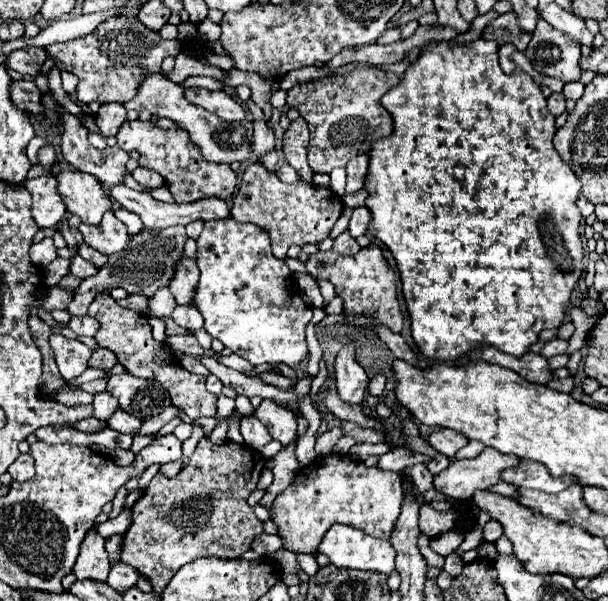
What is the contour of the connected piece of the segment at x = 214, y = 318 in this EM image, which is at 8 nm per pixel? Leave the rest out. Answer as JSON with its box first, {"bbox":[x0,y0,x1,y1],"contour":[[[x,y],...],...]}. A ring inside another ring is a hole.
{"bbox":[194,217,312,369],"contour":[[[232,217],[226,219],[212,219],[204,223],[204,231],[196,240],[196,263],[200,269],[200,281],[196,287],[194,307],[204,317],[204,329],[224,347],[232,349],[236,355],[244,357],[252,365],[288,365],[296,369],[302,359],[308,355],[304,329],[312,319],[312,307],[304,303],[302,295],[294,287],[292,271],[286,267],[284,261],[278,261],[272,255],[268,233],[252,223],[238,223]]]}

